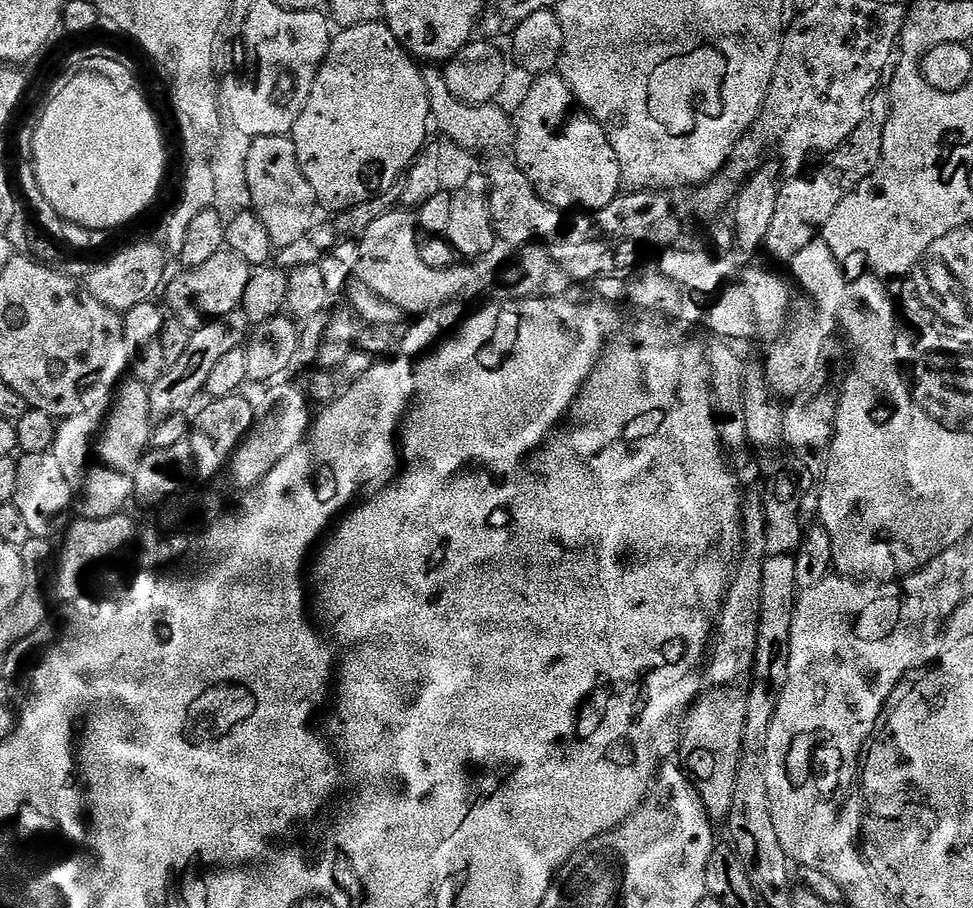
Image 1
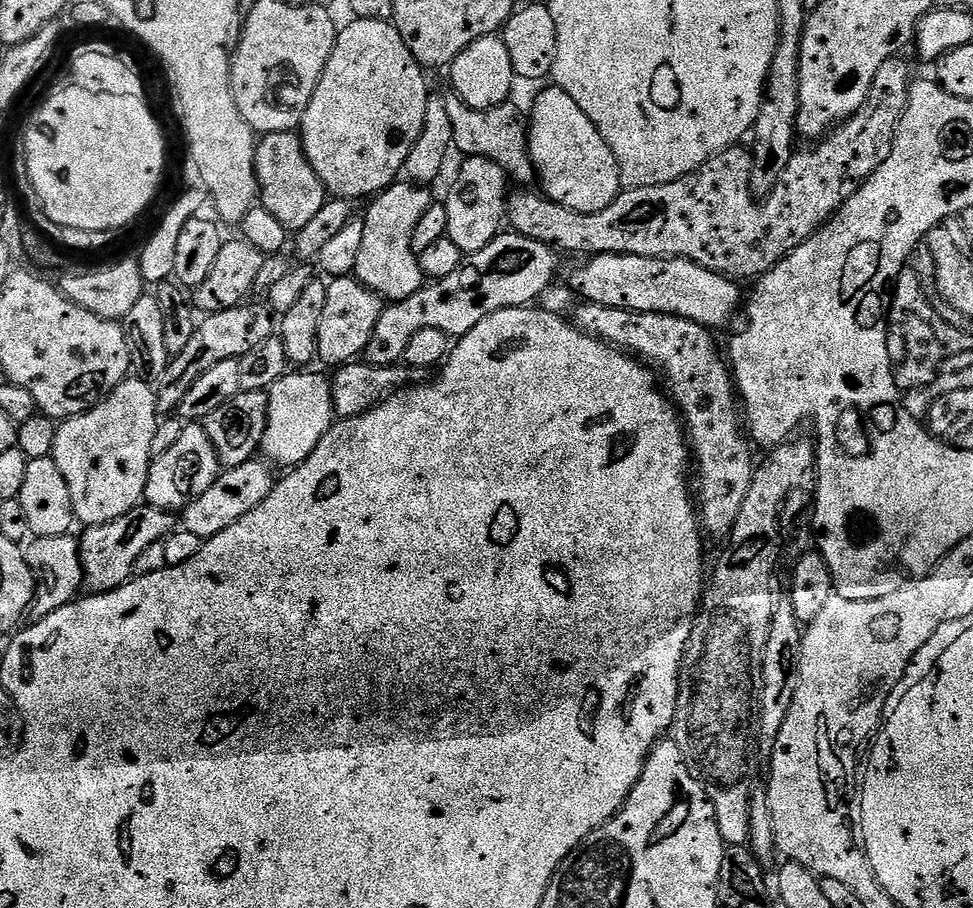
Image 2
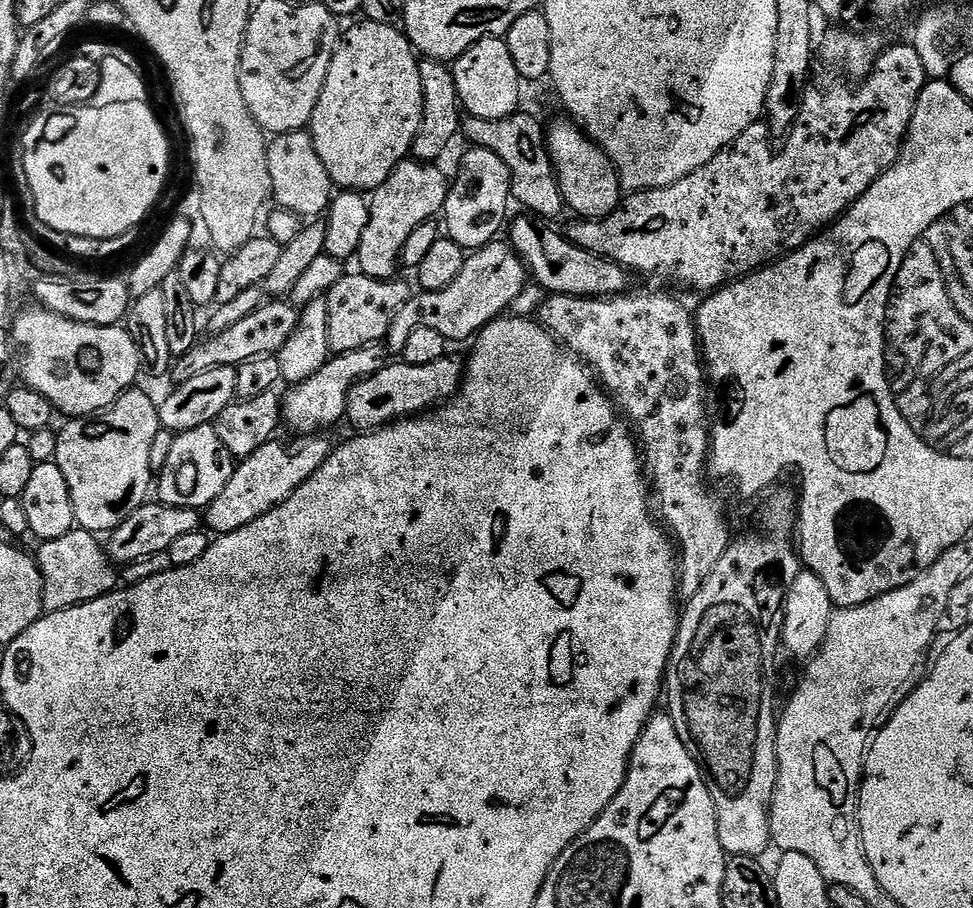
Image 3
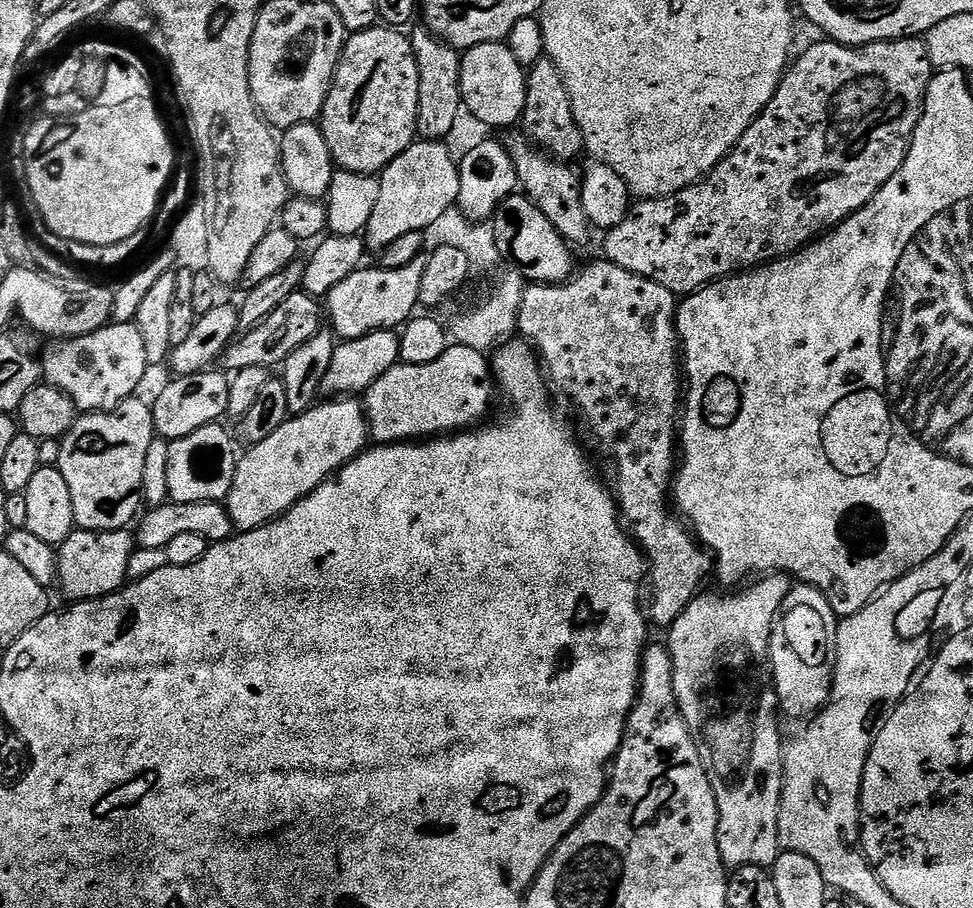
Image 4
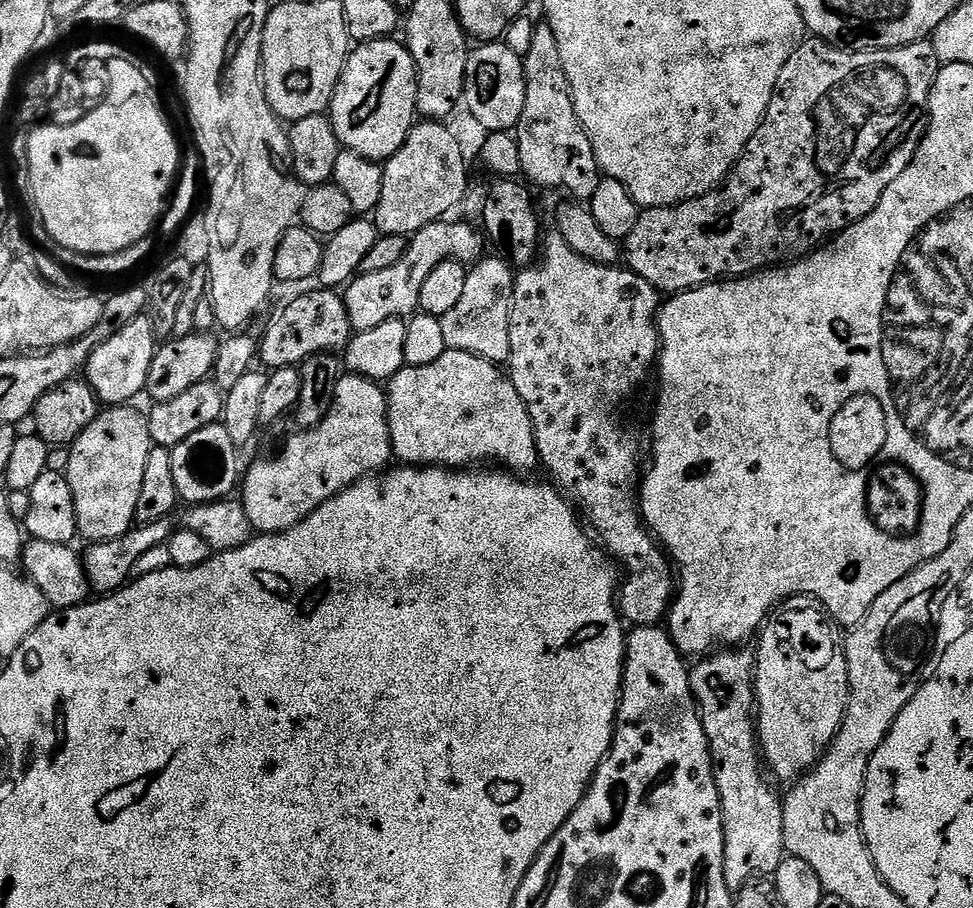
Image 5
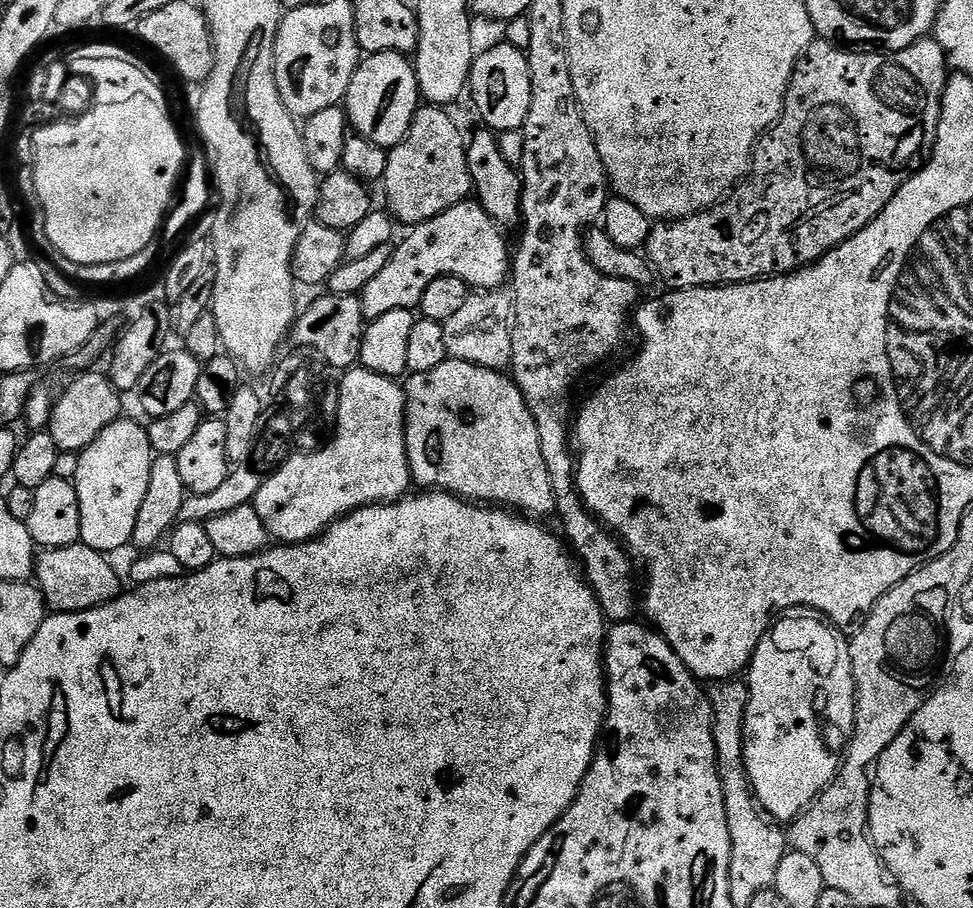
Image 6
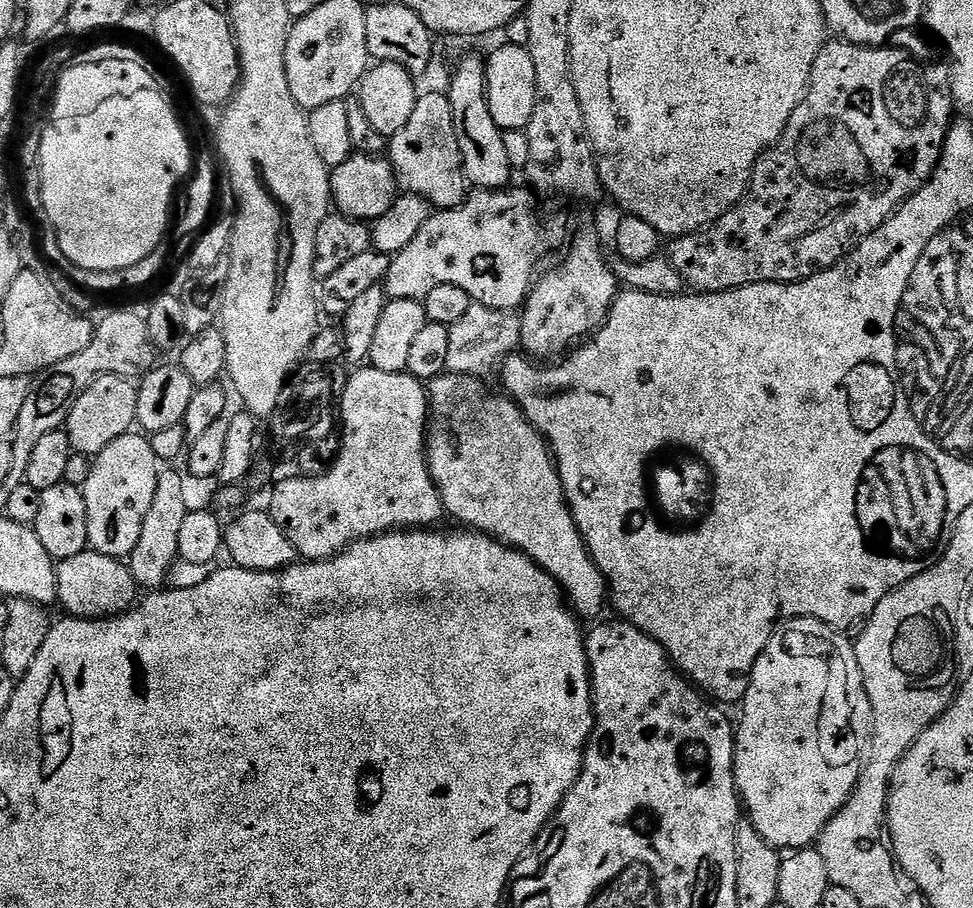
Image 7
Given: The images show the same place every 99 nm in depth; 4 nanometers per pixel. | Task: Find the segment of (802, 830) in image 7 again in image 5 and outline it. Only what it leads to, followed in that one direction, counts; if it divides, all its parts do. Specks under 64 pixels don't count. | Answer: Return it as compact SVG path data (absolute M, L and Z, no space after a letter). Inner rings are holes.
M791 596L789 600L784 601L773 611L766 627L759 633L760 649L755 649L756 670L754 673L754 683L756 686L756 707L754 709L754 719L756 722L756 735L760 746L760 755L767 771L773 777L777 776L780 780L795 782L801 776L807 773L808 769L815 768L820 757L828 751L832 744L832 739L840 733L840 727L844 721L844 715L848 709L848 663L844 657L844 646L842 636L838 631L837 625L822 611L820 603L816 601L815 596Z

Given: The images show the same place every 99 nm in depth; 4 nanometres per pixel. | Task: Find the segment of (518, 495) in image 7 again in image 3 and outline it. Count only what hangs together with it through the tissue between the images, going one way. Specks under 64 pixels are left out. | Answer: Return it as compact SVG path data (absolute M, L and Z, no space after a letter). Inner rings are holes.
M444 355L438 362L426 362L426 366L410 366L403 362L397 364L389 363L380 368L372 376L365 376L364 379L356 381L356 384L348 394L346 402L346 420L356 427L355 431L360 434L367 434L383 428L386 424L394 424L398 420L411 418L417 414L423 414L439 405L447 402L459 393L461 383L464 379L465 361L451 360L451 355Z

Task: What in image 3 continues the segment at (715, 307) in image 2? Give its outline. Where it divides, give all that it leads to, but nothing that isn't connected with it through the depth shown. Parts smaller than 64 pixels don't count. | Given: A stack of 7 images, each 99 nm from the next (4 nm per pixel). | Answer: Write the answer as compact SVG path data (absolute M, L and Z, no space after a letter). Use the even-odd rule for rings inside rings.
M520 214L516 221L511 221L506 236L514 251L520 255L528 270L529 277L553 296L590 296L603 298L605 296L621 295L629 287L629 273L620 264L605 256L596 256L560 236L551 228L551 223L531 214Z

